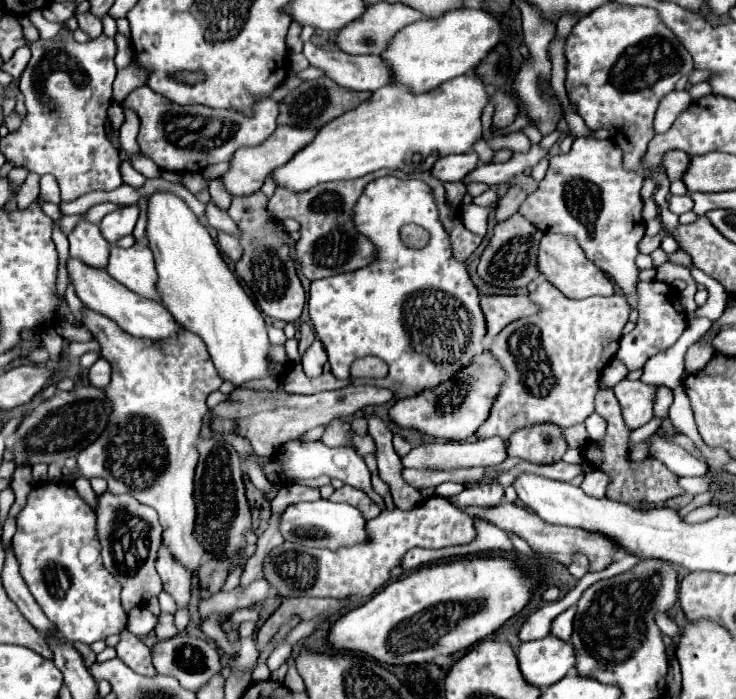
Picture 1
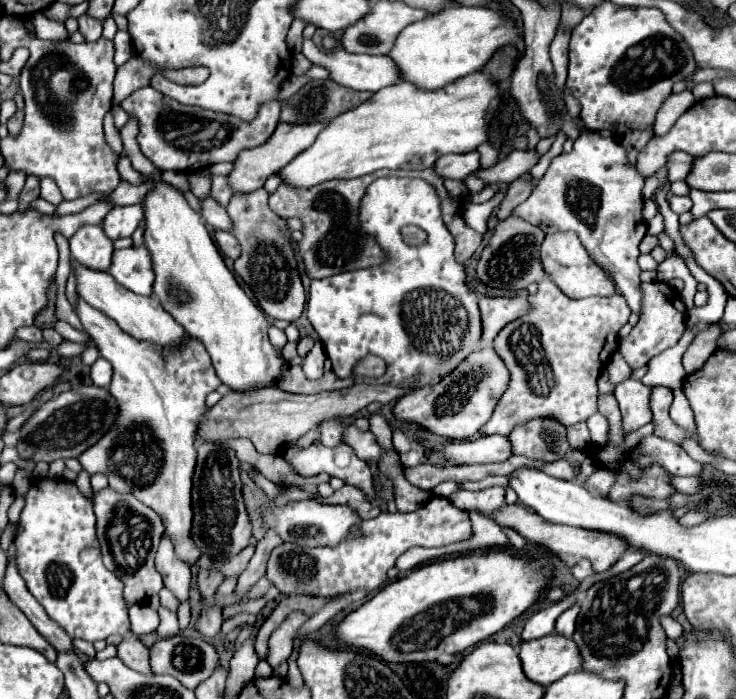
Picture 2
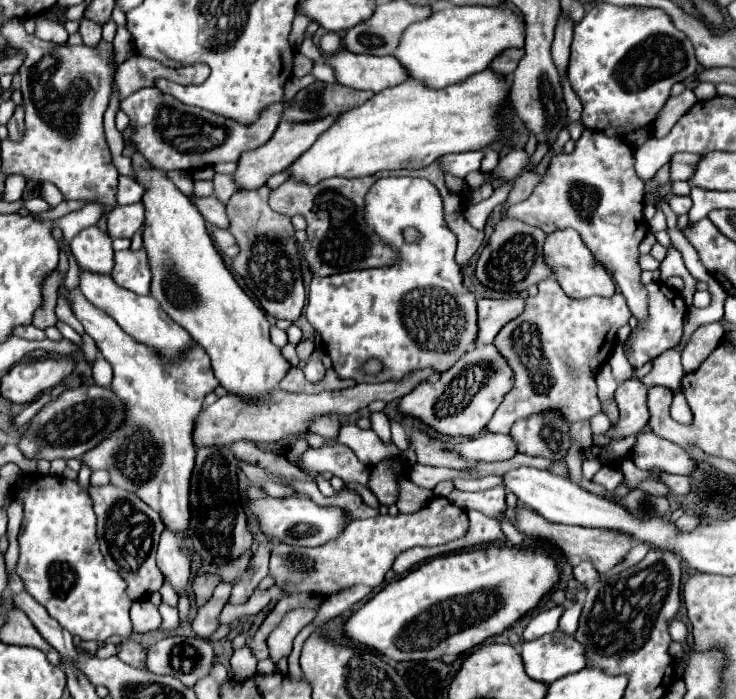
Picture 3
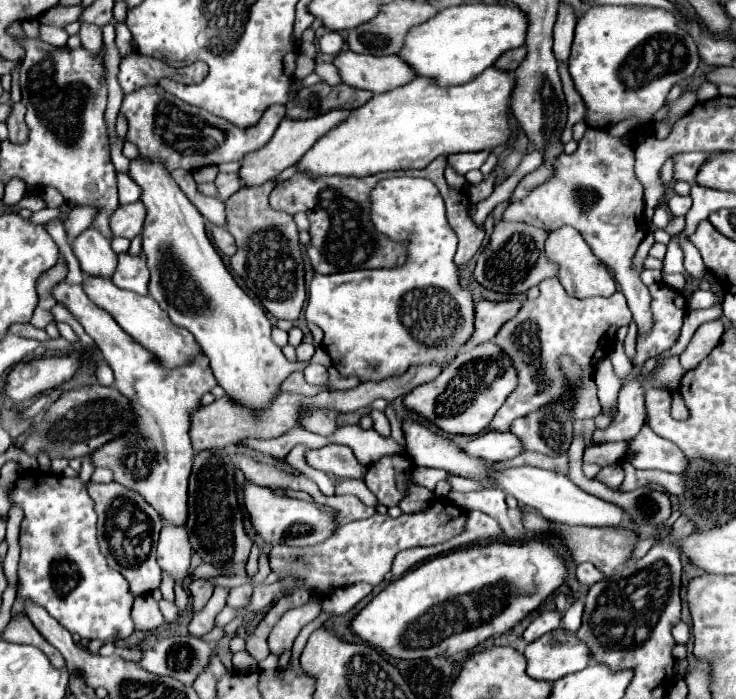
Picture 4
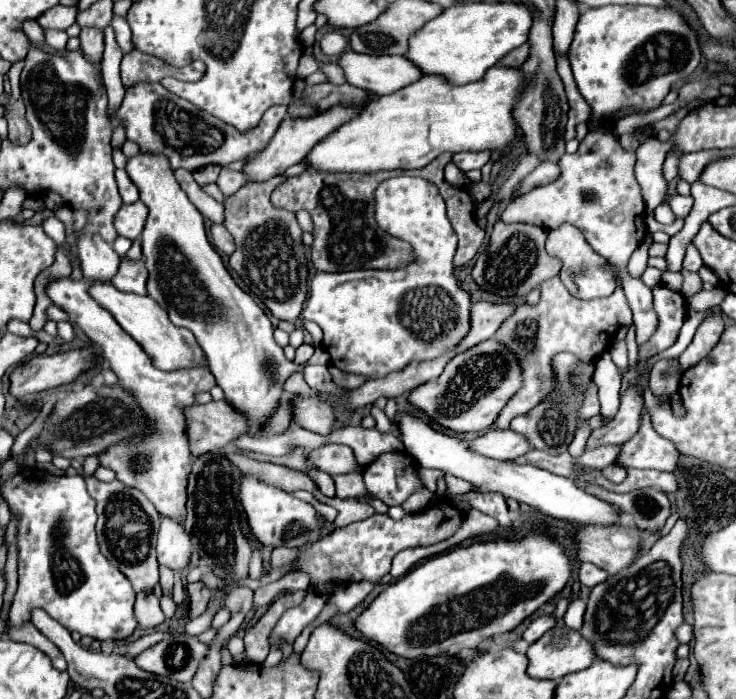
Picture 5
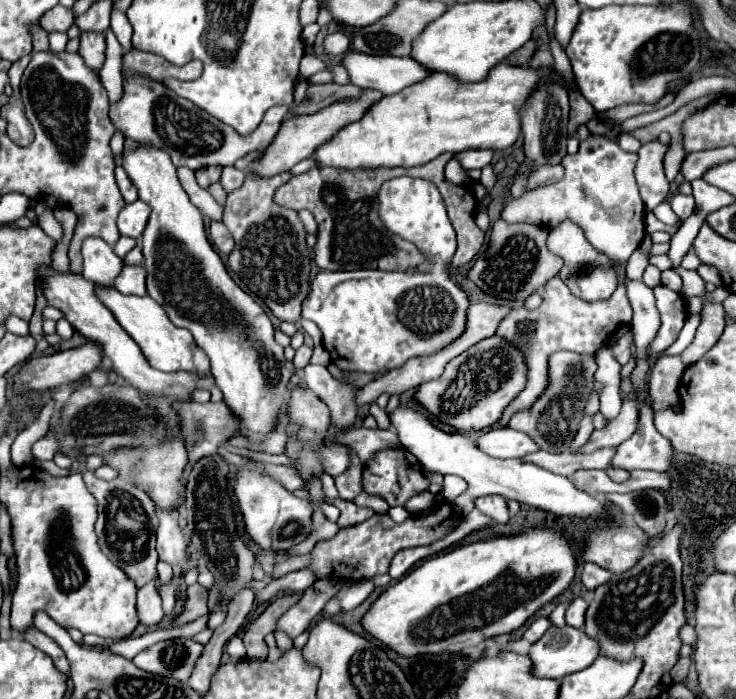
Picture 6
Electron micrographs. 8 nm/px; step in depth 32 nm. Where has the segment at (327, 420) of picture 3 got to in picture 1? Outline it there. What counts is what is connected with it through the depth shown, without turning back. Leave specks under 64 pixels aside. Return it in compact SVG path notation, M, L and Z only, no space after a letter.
M332 420L326 426L326 432L322 436L322 442L326 446L350 446L352 448L352 436L350 436L350 424L344 420Z

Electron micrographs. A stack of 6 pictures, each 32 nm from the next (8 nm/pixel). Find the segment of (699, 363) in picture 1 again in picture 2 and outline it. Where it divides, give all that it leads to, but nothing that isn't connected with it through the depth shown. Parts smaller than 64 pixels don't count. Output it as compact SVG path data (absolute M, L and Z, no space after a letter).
M710 324L704 332L700 332L694 342L688 346L686 354L684 354L684 370L686 372L694 372L698 370L714 352L716 352L716 338L720 336L720 324Z

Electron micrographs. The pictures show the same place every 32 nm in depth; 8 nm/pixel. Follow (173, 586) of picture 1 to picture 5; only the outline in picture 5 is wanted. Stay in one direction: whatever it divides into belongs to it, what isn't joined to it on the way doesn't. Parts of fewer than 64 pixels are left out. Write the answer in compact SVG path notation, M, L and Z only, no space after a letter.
M162 518L156 550L158 550L158 564L174 572L184 572L186 566L190 564L190 550L192 550L184 526L176 524L170 518Z

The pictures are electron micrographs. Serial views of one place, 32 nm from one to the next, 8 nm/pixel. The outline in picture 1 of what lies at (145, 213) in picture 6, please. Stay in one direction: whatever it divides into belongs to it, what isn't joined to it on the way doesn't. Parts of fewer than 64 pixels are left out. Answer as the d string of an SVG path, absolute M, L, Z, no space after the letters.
M126 206L122 210L114 210L110 214L106 214L100 222L100 232L102 236L110 242L116 244L122 236L132 234L136 220L138 220L138 206Z

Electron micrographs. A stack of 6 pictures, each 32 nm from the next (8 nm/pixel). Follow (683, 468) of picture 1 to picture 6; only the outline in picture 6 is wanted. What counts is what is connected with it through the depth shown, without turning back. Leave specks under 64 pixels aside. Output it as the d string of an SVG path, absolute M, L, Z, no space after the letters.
M642 402L638 430L618 446L612 466L624 470L640 468L668 472L668 464L672 464L672 452L674 448L670 440L660 436L652 424L652 408Z

